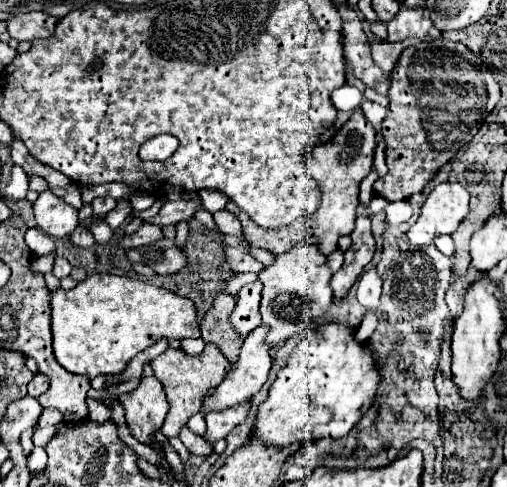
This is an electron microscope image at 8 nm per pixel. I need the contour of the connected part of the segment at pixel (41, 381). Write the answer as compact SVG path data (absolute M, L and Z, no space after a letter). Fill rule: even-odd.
M36 374L36 376L32 378L32 382L28 384L28 394L34 396L34 398L38 398L40 394L44 394L44 392L48 390L48 386L50 386L48 376L44 376L44 374Z

